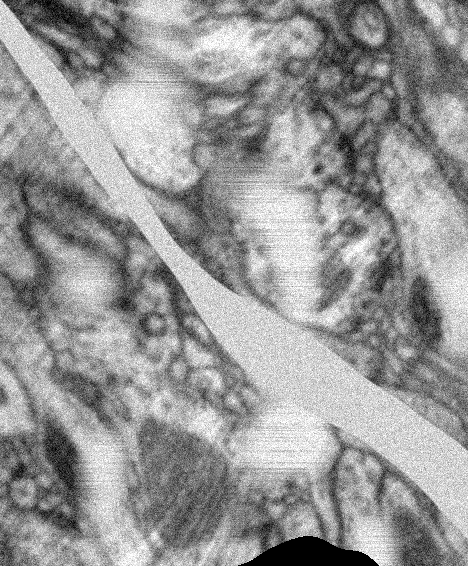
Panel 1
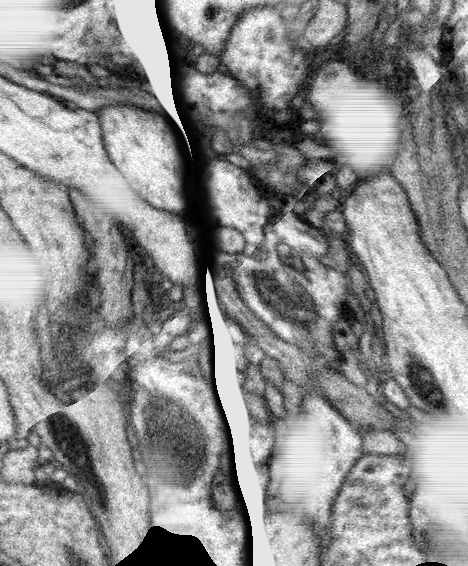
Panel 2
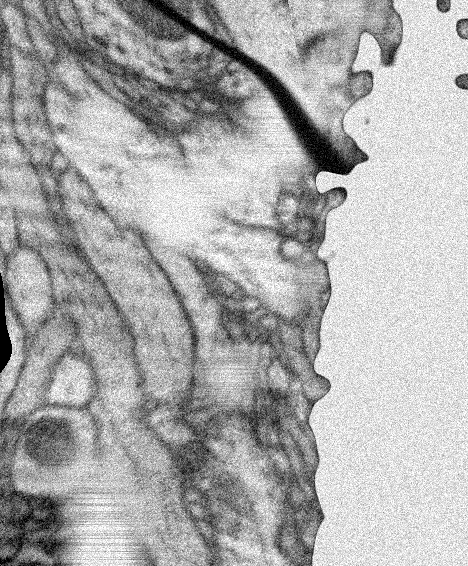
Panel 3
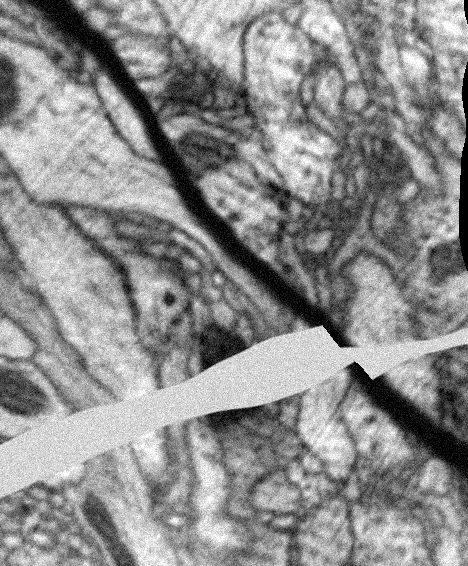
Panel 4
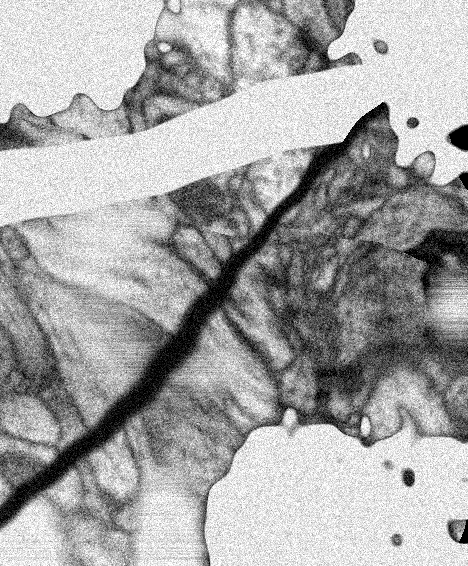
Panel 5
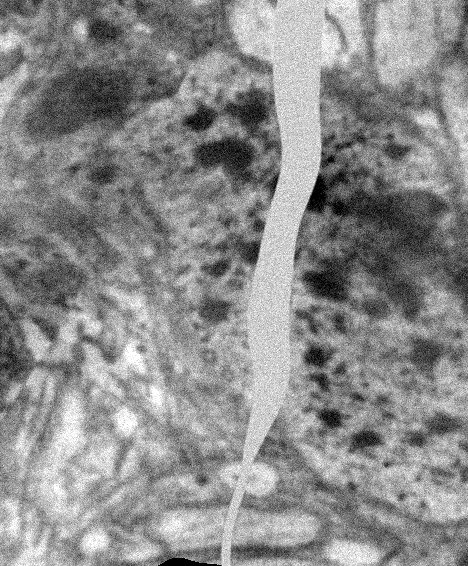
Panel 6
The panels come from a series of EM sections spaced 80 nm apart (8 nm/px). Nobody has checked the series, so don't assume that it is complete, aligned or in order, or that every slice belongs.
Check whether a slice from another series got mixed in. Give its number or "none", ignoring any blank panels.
6

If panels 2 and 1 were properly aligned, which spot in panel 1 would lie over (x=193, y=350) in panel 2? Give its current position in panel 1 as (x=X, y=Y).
(x=190, y=382)

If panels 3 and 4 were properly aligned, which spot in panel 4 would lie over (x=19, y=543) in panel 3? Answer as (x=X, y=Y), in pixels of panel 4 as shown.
(x=24, y=517)

